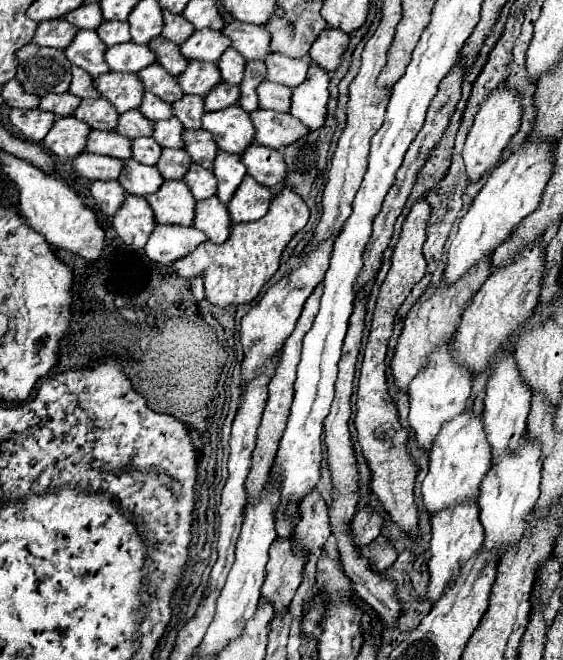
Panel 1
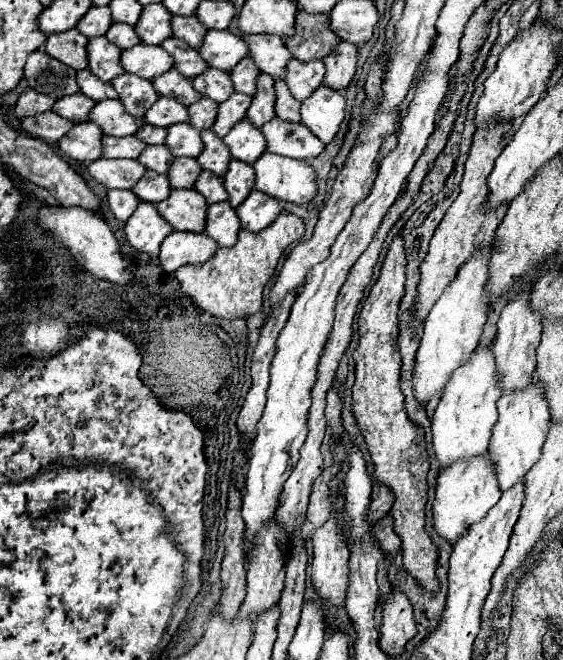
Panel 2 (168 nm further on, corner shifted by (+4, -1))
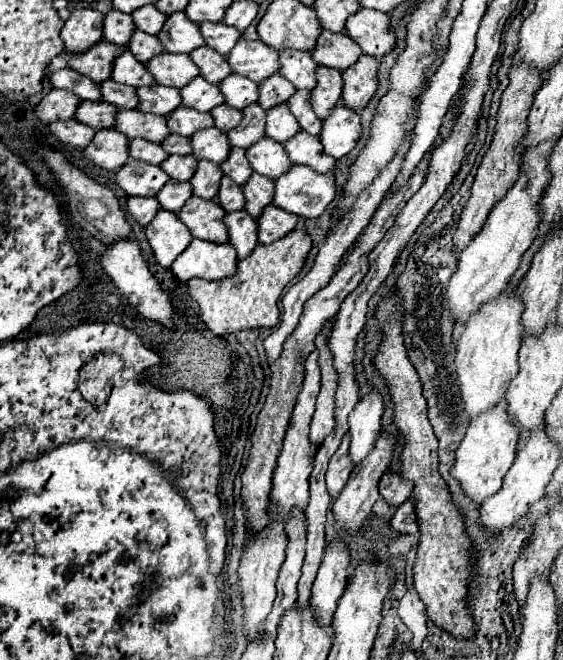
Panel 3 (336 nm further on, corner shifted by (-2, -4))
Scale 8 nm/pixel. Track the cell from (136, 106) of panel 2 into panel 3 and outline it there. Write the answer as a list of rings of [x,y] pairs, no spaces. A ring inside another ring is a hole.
[[[152,84],[146,88],[136,88],[136,92],[138,92],[138,110],[140,112],[166,116],[168,112],[178,108],[182,102],[178,88]]]

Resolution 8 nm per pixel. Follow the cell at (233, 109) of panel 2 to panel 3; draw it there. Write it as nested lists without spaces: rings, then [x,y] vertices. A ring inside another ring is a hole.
[[[254,102],[242,108],[242,122],[230,132],[226,132],[226,136],[232,146],[248,148],[250,144],[254,144],[264,136],[264,124],[266,124],[266,112],[262,110],[260,104]]]

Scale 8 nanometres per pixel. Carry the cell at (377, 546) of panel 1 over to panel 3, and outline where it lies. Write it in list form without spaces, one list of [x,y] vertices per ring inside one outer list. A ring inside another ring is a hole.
[[[412,498],[406,500],[402,506],[396,508],[392,520],[390,520],[390,528],[398,534],[416,534],[418,526],[416,526],[416,514],[414,514],[414,502]]]

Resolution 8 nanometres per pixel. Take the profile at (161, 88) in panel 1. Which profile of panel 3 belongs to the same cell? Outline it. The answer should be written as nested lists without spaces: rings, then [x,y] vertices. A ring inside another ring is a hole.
[[[196,76],[184,88],[180,88],[182,104],[196,108],[198,112],[210,112],[214,106],[224,104],[224,96],[218,86],[206,82],[202,76]]]

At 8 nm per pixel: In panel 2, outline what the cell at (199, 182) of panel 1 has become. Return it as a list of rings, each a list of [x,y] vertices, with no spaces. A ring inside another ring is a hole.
[[[202,171],[200,179],[196,181],[196,191],[206,197],[208,205],[228,199],[228,193],[224,189],[224,179],[216,177],[214,173],[208,173],[208,171]]]

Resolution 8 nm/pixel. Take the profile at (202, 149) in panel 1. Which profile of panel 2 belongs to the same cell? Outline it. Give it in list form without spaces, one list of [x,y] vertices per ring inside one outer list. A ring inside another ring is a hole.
[[[210,129],[202,131],[202,139],[204,139],[204,151],[198,157],[198,163],[204,169],[208,169],[208,171],[212,171],[212,173],[216,173],[220,177],[226,175],[228,163],[232,161],[228,145],[220,137],[216,137]]]

